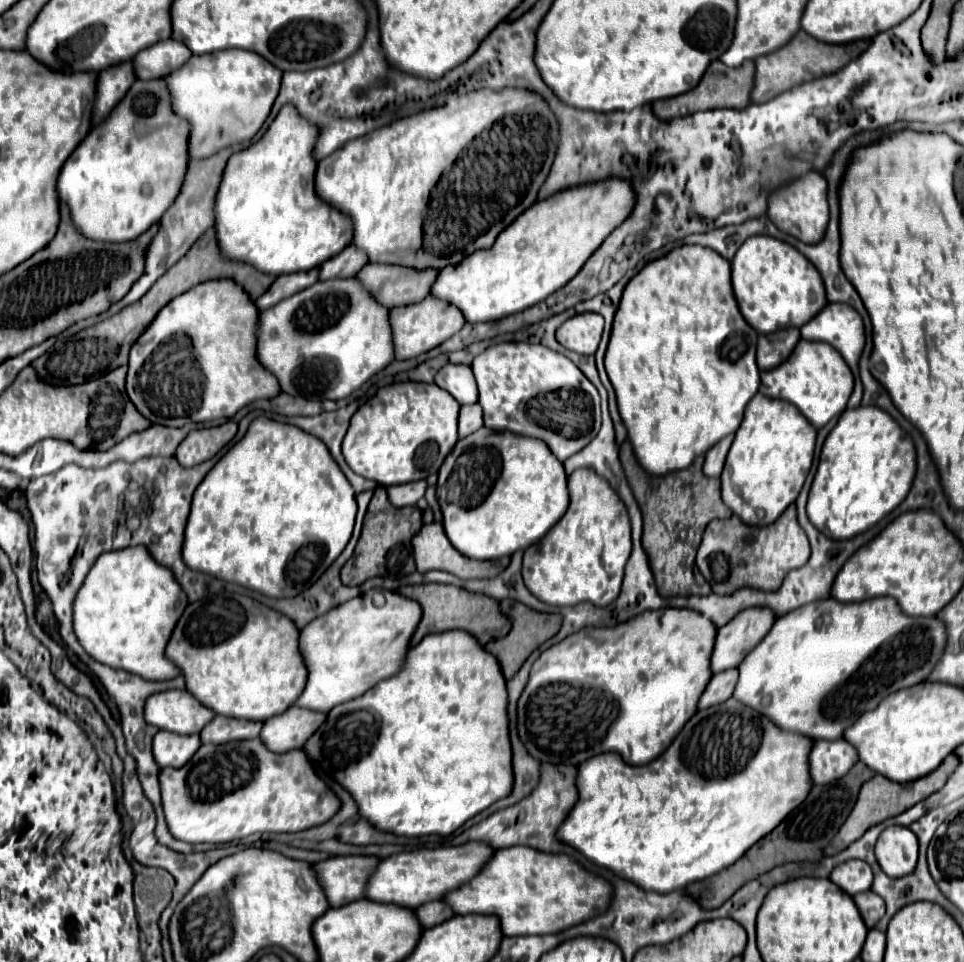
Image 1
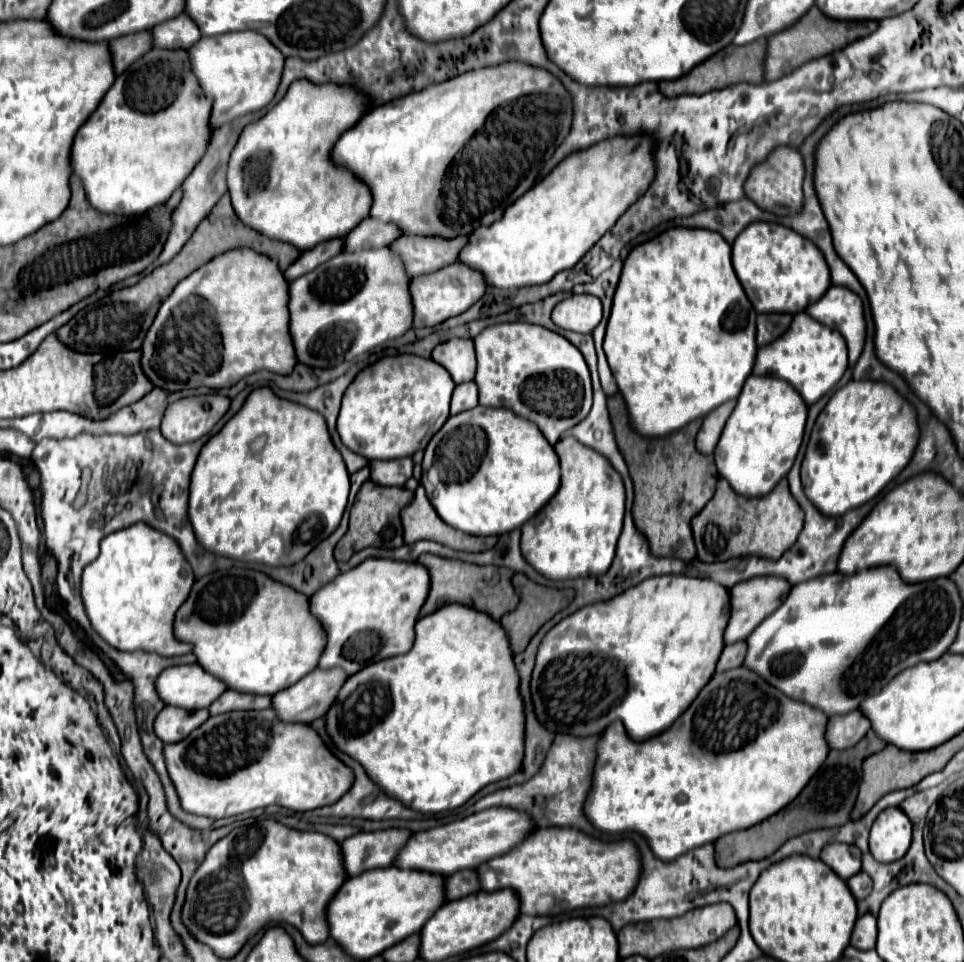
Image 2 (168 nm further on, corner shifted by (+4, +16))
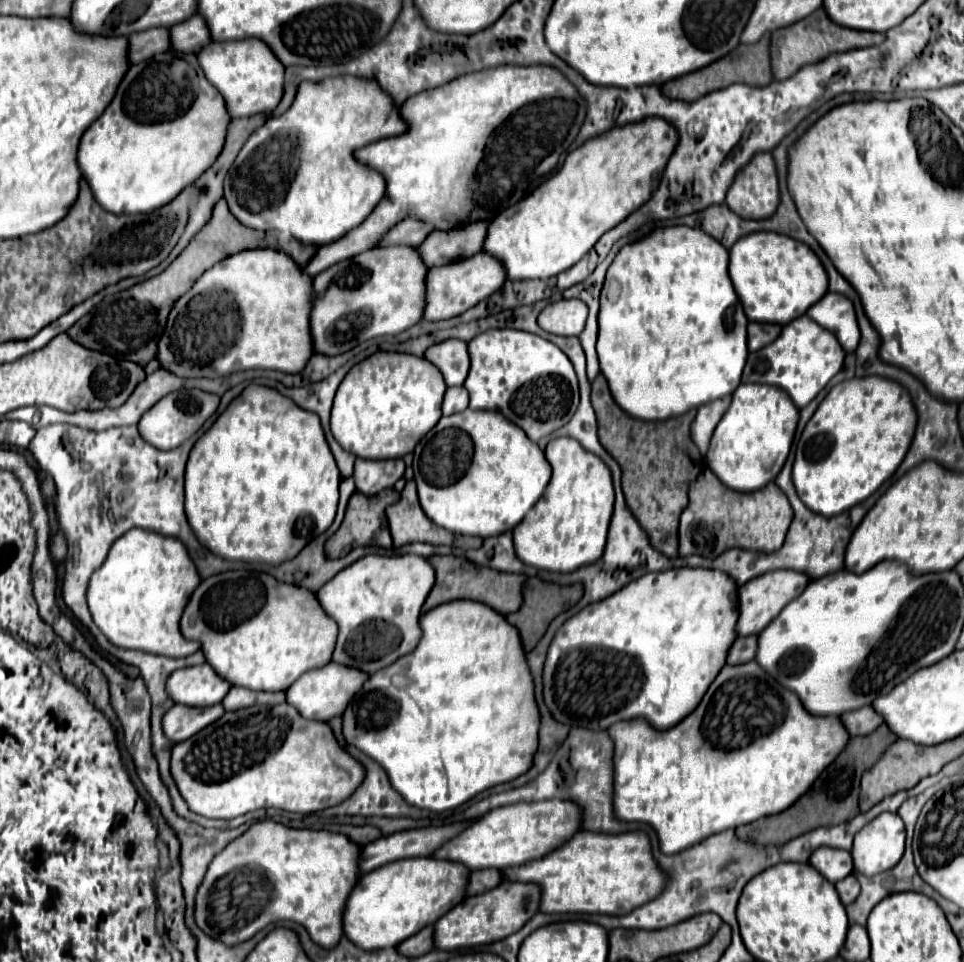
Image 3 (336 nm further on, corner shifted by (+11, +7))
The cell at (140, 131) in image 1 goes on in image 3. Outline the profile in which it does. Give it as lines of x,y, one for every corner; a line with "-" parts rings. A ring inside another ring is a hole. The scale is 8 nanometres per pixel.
165,51
165,53
159,53
159,55
155,55
155,57
151,57
143,63
131,65
131,69
127,71
127,75
123,77
123,81
117,89
115,99
109,103
105,113
85,131
85,135
81,139
81,145
79,145
79,159
77,161
81,165
83,177
89,181
89,185
93,189
95,199
99,201
99,205
105,211
111,211
111,213
117,213
117,215
121,215
121,213
125,213
125,215
149,213
153,209
159,209
159,207
167,205
167,201
173,201
185,187
189,187
195,179
199,179
215,163
215,159
219,157
219,153
223,151
223,145
225,145
227,125
229,125
229,113
227,113
227,107
225,107
225,101
223,101
221,93
203,77
203,69
199,67
197,55
193,55
193,53
179,55
175,51

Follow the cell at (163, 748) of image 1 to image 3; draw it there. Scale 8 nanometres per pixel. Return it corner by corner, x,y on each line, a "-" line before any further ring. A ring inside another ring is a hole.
221,703
211,705
211,709
183,709
183,705
173,705
163,717
163,731
173,743
181,743
217,721
223,713

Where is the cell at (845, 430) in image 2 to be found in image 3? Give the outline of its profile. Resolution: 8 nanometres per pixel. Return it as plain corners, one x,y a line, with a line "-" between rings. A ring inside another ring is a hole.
853,377
837,383
827,397
817,407
815,415
809,419
797,443
795,463
793,463
793,483
799,499
815,513
833,517
835,513
847,511
857,503
865,501
879,485
889,479
899,463
903,461
913,433
917,427
917,411
911,401
909,391
897,381
885,377

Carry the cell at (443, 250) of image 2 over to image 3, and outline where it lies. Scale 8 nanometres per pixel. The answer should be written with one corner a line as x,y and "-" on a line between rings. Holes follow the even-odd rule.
477,221
475,225
467,225
467,229
451,229
451,233
433,231
417,247
417,251
421,253
427,267
467,259
483,249
483,241
487,237
487,225
489,221

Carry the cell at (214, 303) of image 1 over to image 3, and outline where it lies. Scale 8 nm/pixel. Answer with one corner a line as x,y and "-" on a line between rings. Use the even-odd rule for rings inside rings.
275,249
239,251
201,275
193,289
173,307
165,335
159,341
157,359
179,377
227,377
245,369
275,369
283,373
301,373
311,353
311,277
287,255

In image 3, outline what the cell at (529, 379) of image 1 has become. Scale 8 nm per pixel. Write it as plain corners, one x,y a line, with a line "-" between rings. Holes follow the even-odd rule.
487,329
479,333
475,339
471,339
469,355
471,355
471,369
465,379
465,389
469,391
471,409
501,411
511,423
519,425
533,443
553,433
555,429
563,427
573,417
579,405
577,375
573,371
569,357
547,339
517,329

